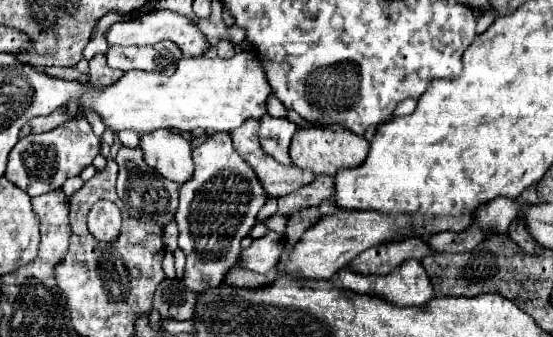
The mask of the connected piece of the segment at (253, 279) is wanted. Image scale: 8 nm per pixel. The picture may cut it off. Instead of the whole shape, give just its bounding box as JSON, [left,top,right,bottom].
[224,264,272,288]

